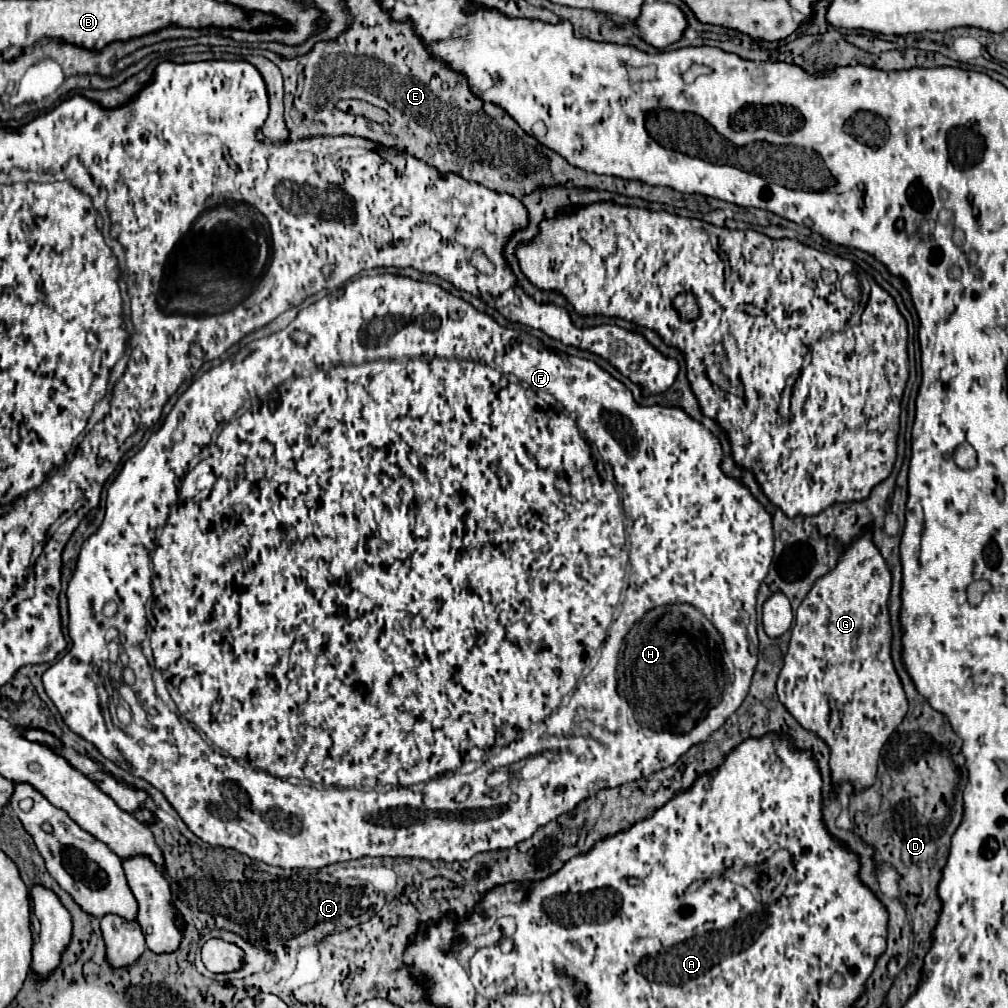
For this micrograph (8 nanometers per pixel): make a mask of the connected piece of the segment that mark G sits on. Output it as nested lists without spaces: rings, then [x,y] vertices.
[[[865,528],[861,536],[857,536],[841,554],[837,566],[833,570],[829,570],[827,574],[823,574],[821,578],[815,580],[813,588],[807,592],[805,600],[801,602],[801,606],[797,608],[795,614],[795,626],[791,630],[791,642],[789,642],[789,650],[785,656],[785,664],[781,668],[779,680],[777,680],[777,694],[779,700],[785,704],[785,708],[791,712],[791,716],[805,728],[815,732],[819,738],[823,738],[829,748],[831,748],[831,776],[833,782],[851,782],[855,790],[863,790],[869,788],[875,782],[875,774],[877,774],[877,760],[879,760],[879,752],[883,748],[883,744],[887,742],[887,738],[893,734],[893,730],[897,728],[897,724],[901,724],[905,712],[907,712],[907,698],[901,686],[901,680],[893,668],[893,660],[891,660],[891,624],[889,624],[889,610],[887,610],[887,600],[889,600],[889,590],[891,590],[891,572],[881,556],[881,552],[875,548],[873,540],[871,540],[871,530]]]

